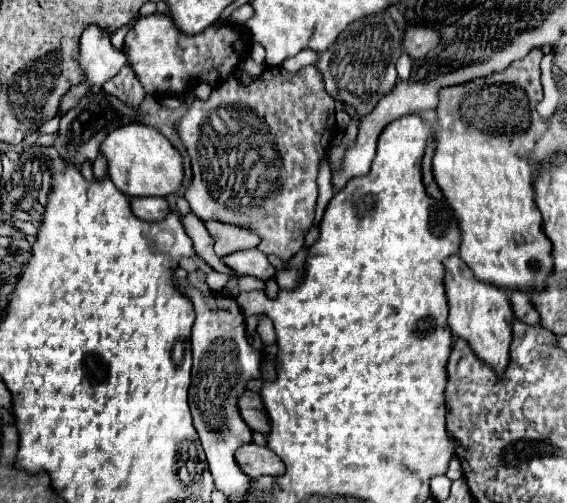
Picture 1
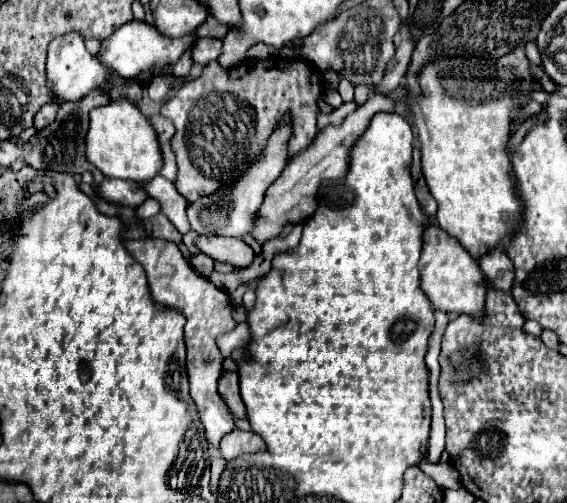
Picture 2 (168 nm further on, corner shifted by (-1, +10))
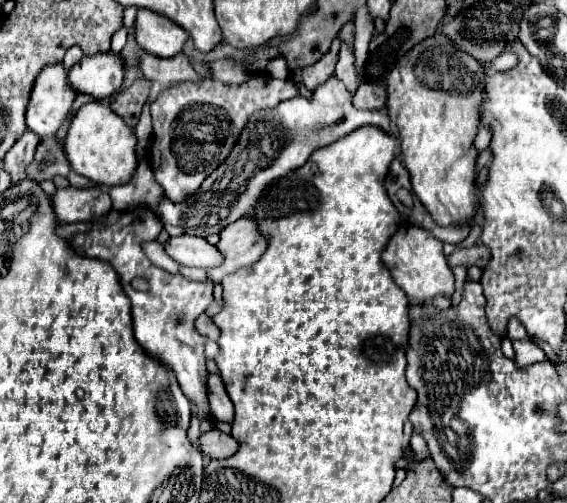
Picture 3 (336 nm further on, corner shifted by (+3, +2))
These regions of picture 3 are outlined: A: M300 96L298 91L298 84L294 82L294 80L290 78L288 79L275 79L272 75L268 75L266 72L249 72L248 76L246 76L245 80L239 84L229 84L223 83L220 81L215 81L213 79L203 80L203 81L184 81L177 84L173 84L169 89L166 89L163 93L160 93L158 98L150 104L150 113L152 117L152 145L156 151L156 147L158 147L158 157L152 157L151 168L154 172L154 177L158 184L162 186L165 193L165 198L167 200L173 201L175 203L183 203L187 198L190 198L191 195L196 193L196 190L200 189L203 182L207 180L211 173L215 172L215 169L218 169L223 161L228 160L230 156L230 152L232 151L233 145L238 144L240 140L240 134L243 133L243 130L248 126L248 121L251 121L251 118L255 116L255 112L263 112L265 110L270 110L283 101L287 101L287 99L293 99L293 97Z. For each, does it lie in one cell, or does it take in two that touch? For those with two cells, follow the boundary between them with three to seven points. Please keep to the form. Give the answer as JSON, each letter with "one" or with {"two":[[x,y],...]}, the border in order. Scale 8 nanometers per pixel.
{"A":"one"}

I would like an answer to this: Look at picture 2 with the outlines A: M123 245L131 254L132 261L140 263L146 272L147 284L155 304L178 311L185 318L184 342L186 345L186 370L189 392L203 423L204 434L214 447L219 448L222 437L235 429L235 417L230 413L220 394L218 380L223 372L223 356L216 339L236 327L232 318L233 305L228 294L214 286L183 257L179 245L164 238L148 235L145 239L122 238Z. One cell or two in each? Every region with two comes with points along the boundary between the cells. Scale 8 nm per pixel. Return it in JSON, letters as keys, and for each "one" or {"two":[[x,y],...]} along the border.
{"A":"one"}

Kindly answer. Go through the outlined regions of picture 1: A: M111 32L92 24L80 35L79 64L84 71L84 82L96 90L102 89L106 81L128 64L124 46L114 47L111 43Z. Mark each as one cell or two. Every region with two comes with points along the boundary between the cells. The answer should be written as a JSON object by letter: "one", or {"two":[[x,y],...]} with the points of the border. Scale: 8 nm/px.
{"A":"one"}

